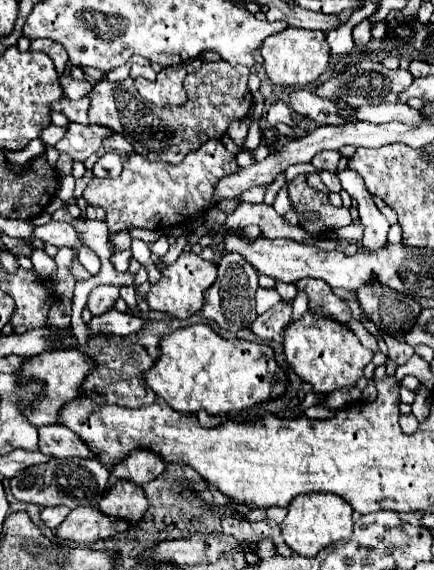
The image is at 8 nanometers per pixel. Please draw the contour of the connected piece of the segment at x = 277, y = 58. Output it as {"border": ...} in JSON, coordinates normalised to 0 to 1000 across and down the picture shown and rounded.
{"border":[[[661,49],[643,60],[620,63],[606,81],[601,95],[611,102],[611,123],[629,147],[643,151],[671,151],[694,154],[717,144],[726,144],[758,112],[758,77],[749,70],[749,60],[735,53],[703,53],[703,49]]]}

